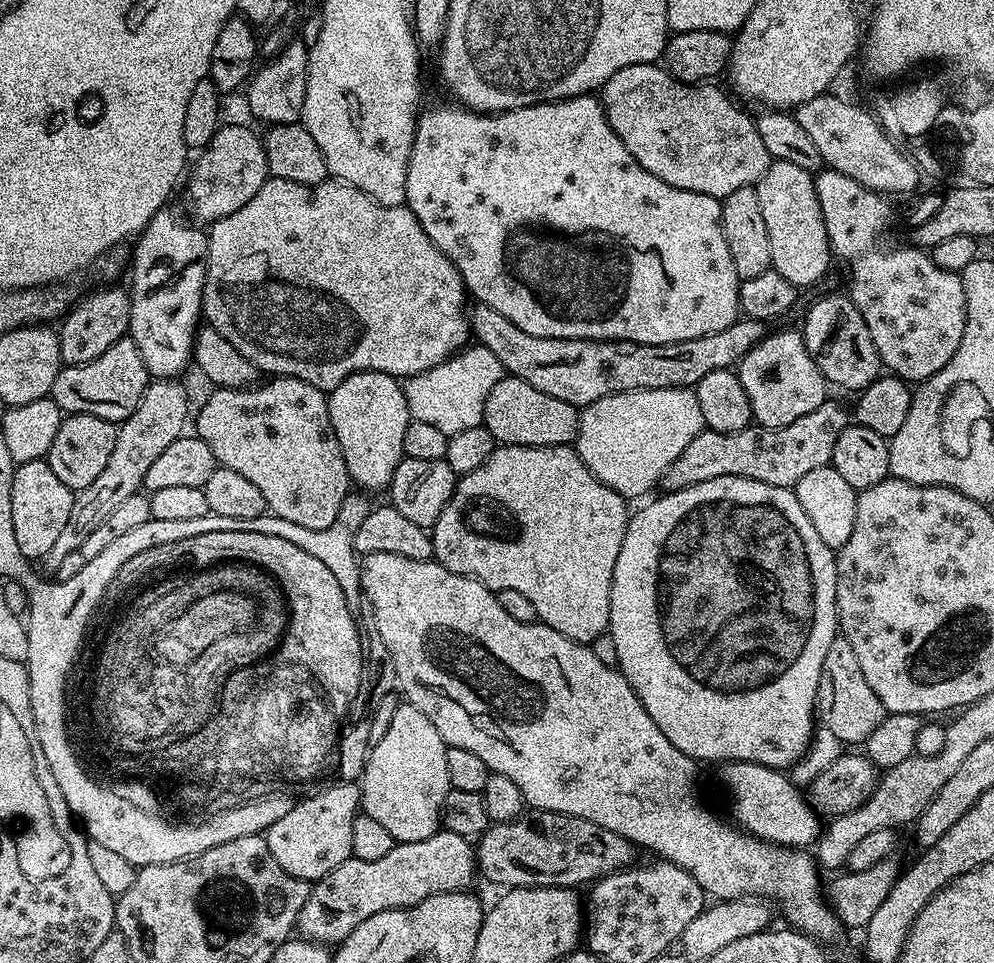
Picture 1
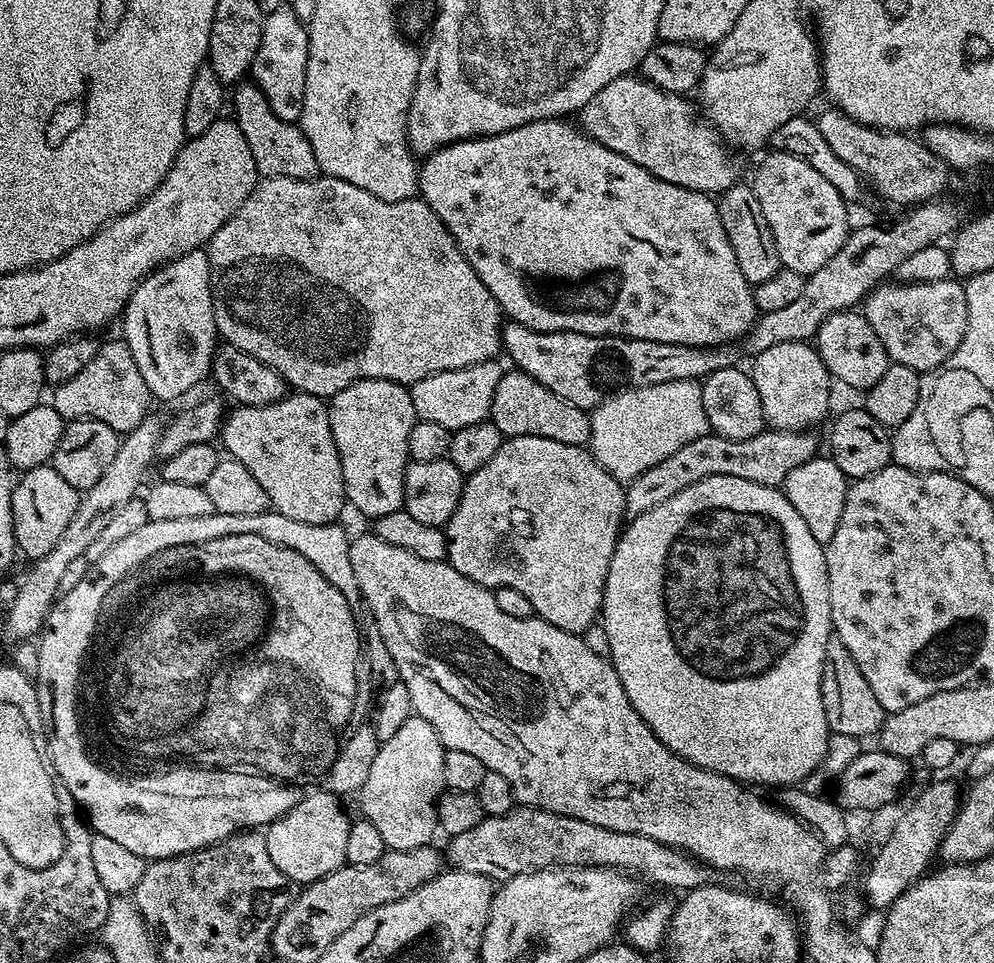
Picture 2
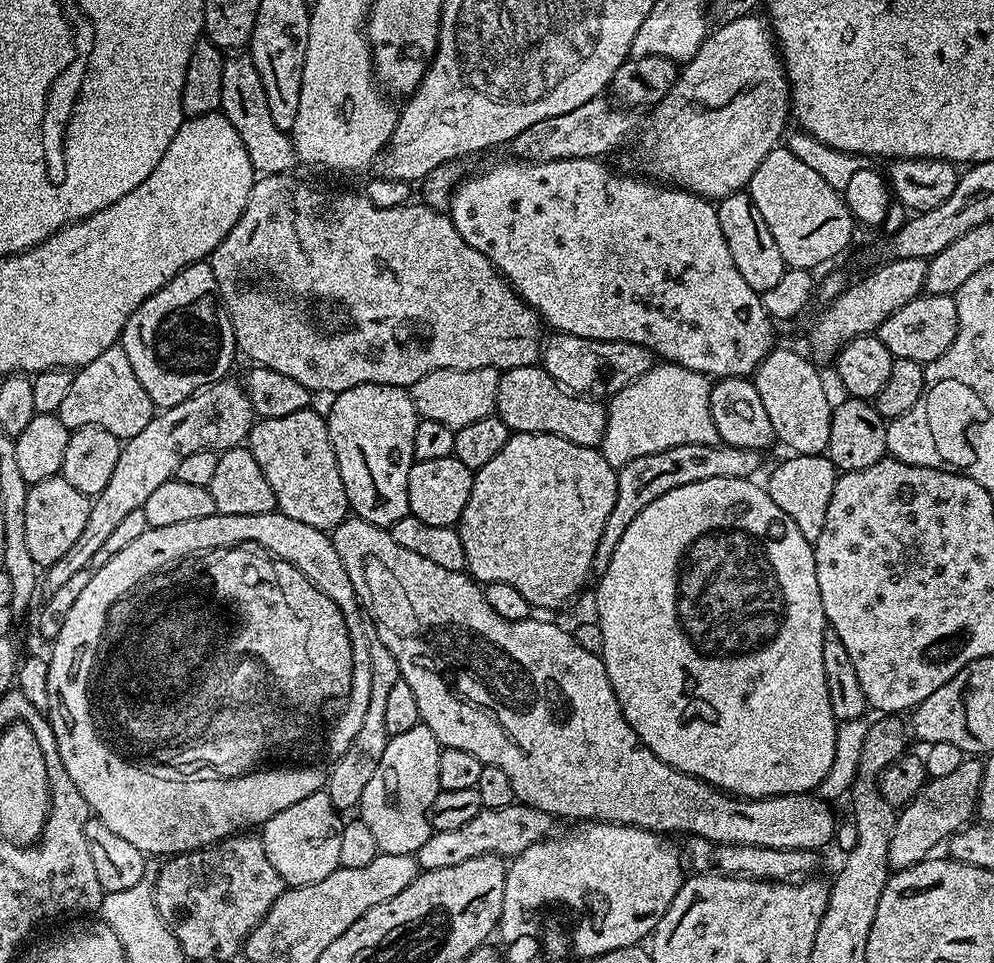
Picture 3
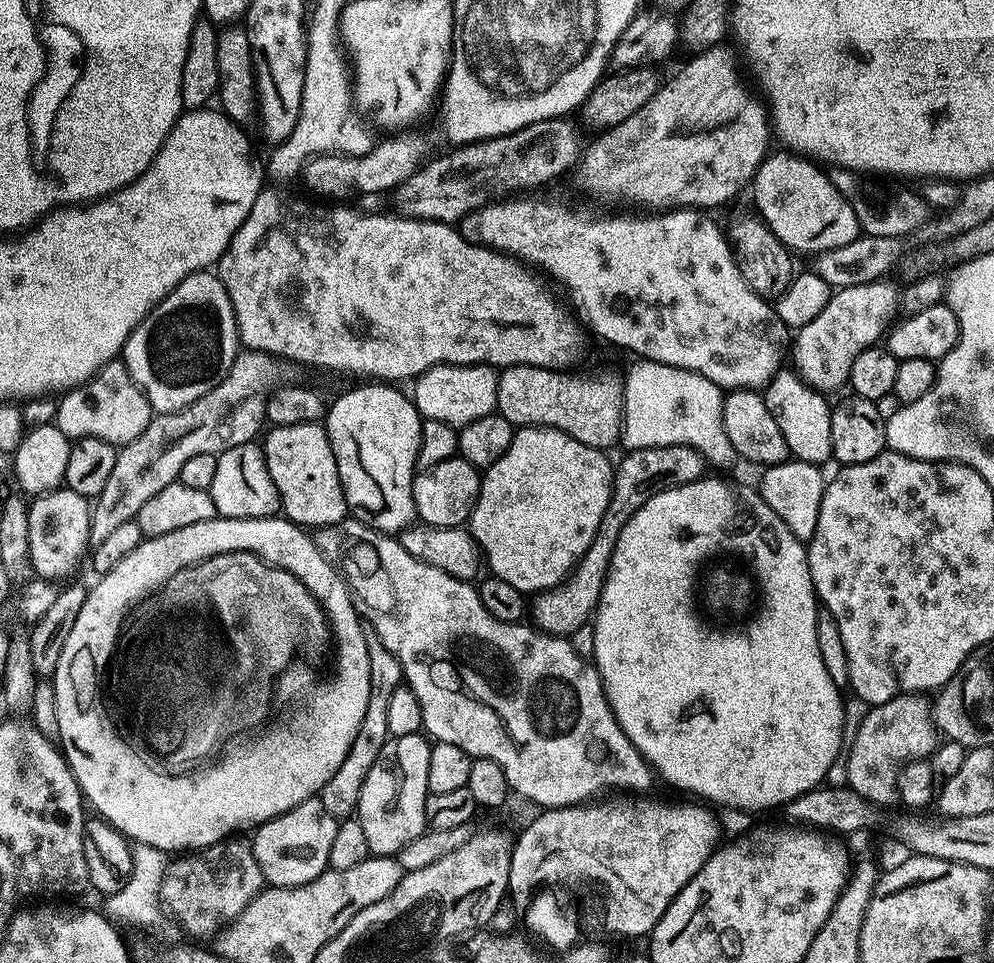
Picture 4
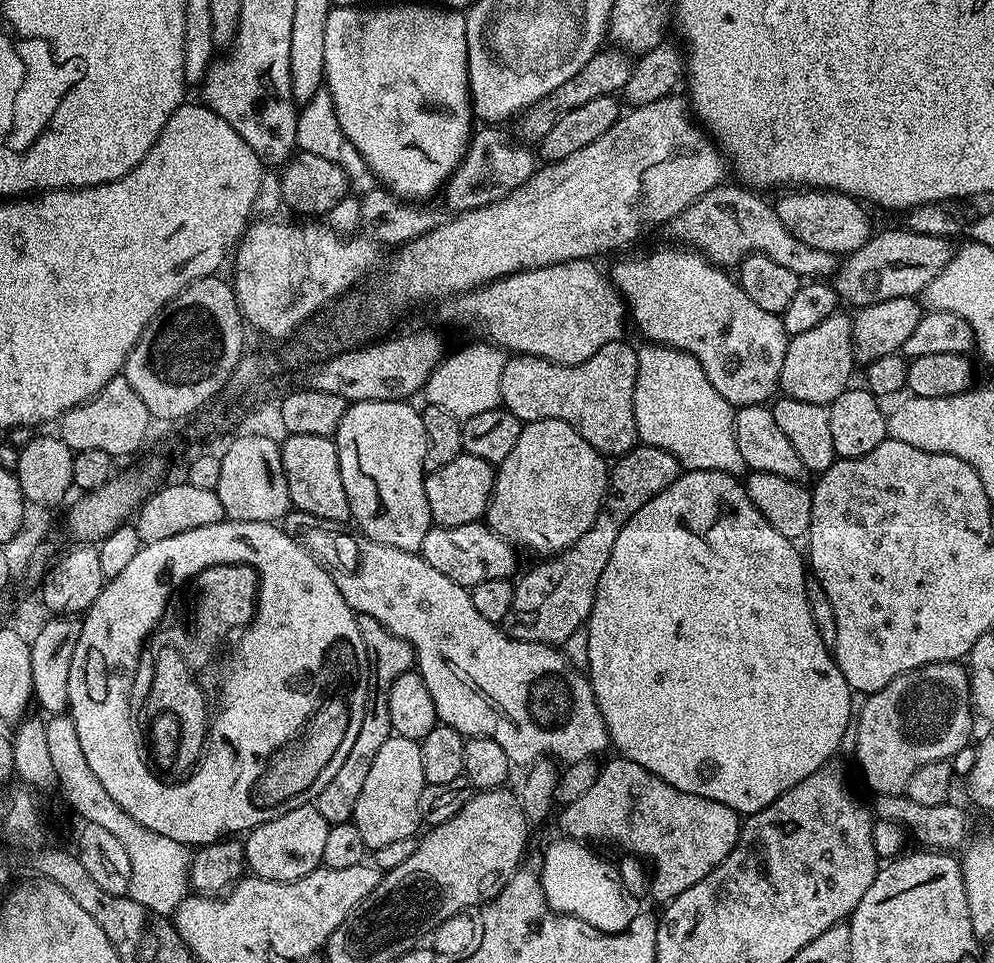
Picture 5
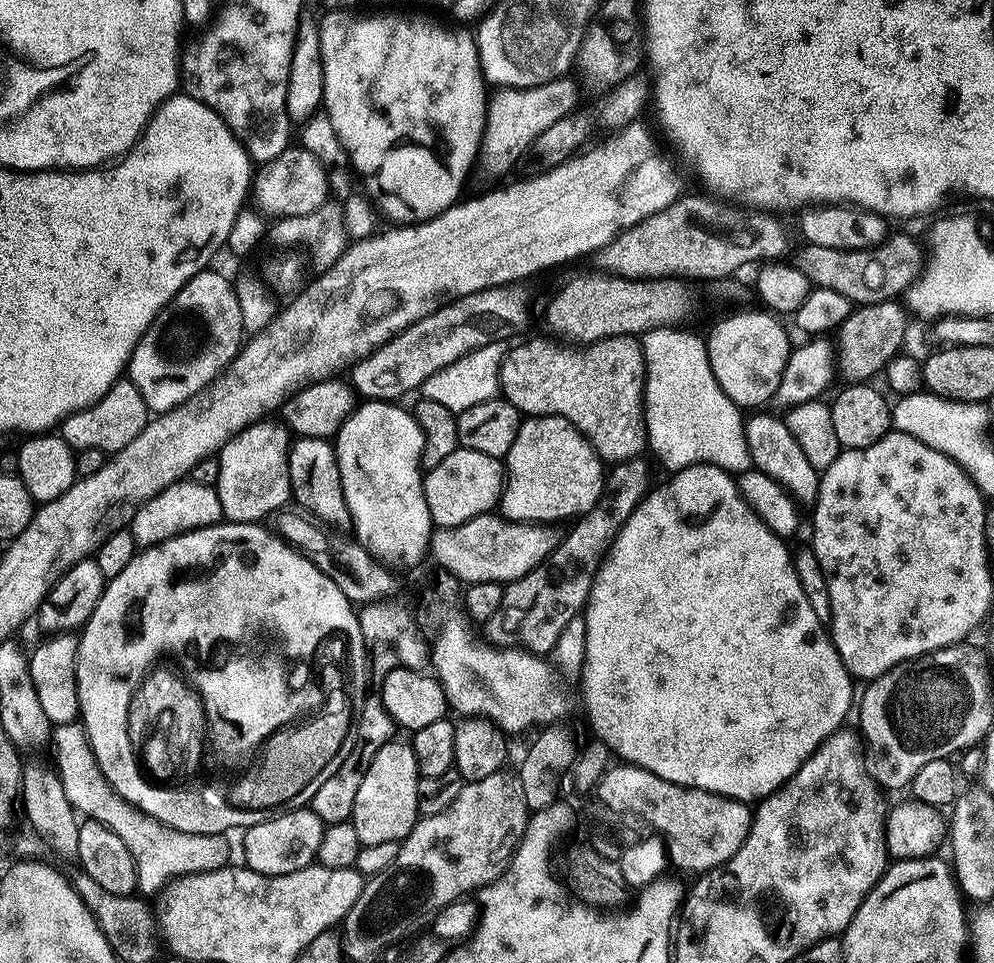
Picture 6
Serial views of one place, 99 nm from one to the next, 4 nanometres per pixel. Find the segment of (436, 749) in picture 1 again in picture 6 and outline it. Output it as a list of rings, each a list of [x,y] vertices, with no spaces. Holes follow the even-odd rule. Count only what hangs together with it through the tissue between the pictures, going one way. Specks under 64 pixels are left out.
[[[400,738],[389,740],[378,754],[374,754],[374,762],[370,762],[370,770],[366,770],[366,778],[362,778],[362,786],[358,786],[358,795],[354,797],[350,822],[361,845],[375,846],[378,842],[405,840],[420,816],[421,791],[422,777],[411,743],[404,741],[403,744]]]

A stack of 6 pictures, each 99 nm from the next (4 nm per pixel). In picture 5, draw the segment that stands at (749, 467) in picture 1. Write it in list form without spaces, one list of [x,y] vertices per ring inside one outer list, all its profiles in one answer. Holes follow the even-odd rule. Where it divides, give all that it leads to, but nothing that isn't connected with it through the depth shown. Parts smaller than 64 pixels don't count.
[[[649,444],[631,448],[611,465],[608,473],[608,490],[604,494],[604,507],[596,521],[571,544],[566,551],[557,552],[545,564],[532,568],[521,580],[515,581],[512,615],[506,621],[507,631],[514,638],[539,644],[563,646],[574,630],[585,627],[592,613],[598,590],[598,578],[610,562],[614,541],[622,534],[622,526],[650,502],[666,486],[680,477],[682,465],[673,452]]]

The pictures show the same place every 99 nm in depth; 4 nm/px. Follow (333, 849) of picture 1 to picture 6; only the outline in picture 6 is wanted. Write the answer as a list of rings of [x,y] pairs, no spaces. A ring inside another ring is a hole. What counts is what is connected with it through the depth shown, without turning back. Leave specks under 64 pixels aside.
[[[301,806],[293,812],[272,814],[268,821],[243,829],[243,863],[263,876],[281,876],[302,870],[315,861],[325,827],[322,818],[318,818],[308,806]]]

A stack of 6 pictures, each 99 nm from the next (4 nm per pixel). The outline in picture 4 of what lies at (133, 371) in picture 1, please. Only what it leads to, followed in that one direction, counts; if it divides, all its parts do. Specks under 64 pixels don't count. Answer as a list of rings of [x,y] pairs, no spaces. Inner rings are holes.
[[[117,358],[101,368],[92,379],[78,388],[68,389],[59,397],[54,423],[70,441],[102,438],[102,442],[123,446],[134,442],[134,438],[138,438],[138,434],[150,426],[153,415],[143,390],[134,382],[123,359]]]

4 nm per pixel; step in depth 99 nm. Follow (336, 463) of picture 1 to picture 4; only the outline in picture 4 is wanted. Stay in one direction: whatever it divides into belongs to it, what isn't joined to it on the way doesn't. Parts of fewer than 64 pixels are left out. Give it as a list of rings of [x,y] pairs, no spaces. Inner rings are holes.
[[[323,423],[298,426],[278,424],[267,430],[268,437],[262,440],[262,447],[270,478],[274,478],[274,486],[280,495],[283,515],[308,530],[345,520],[349,515],[348,503],[342,490],[338,466],[334,462],[327,427]]]

